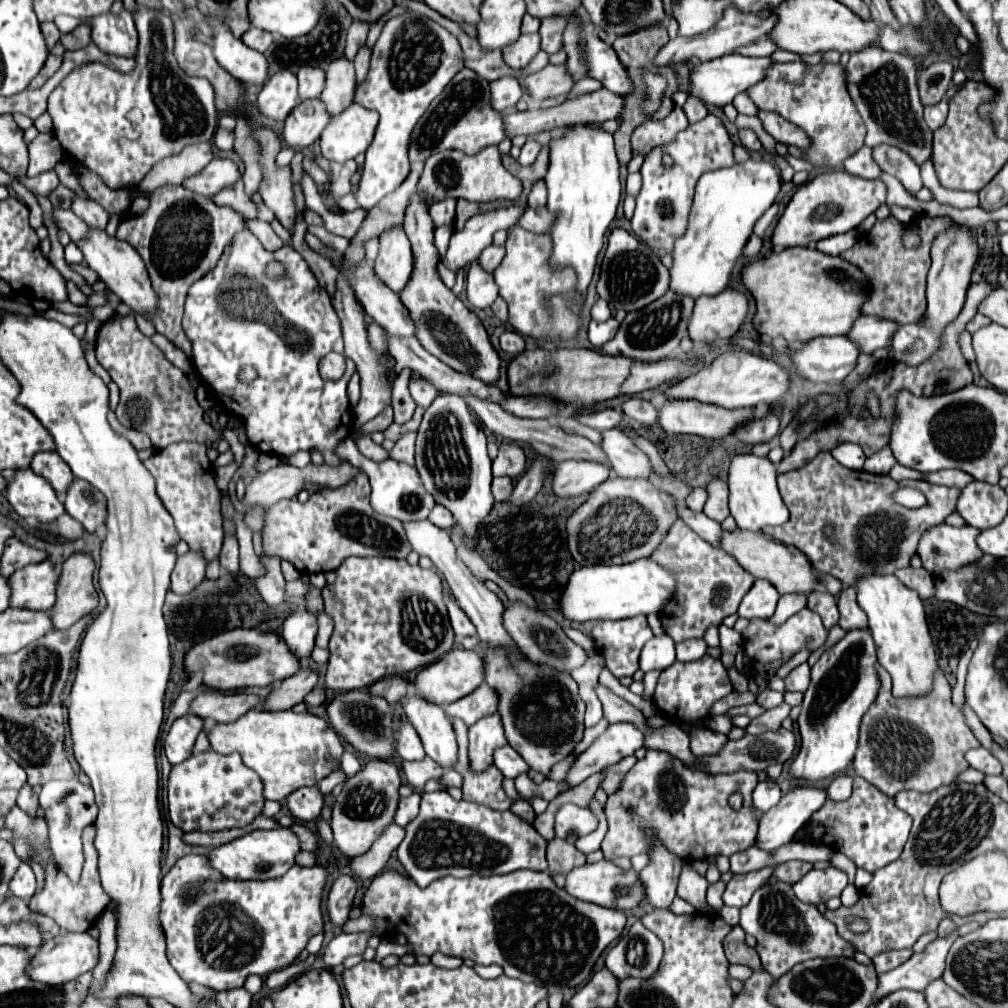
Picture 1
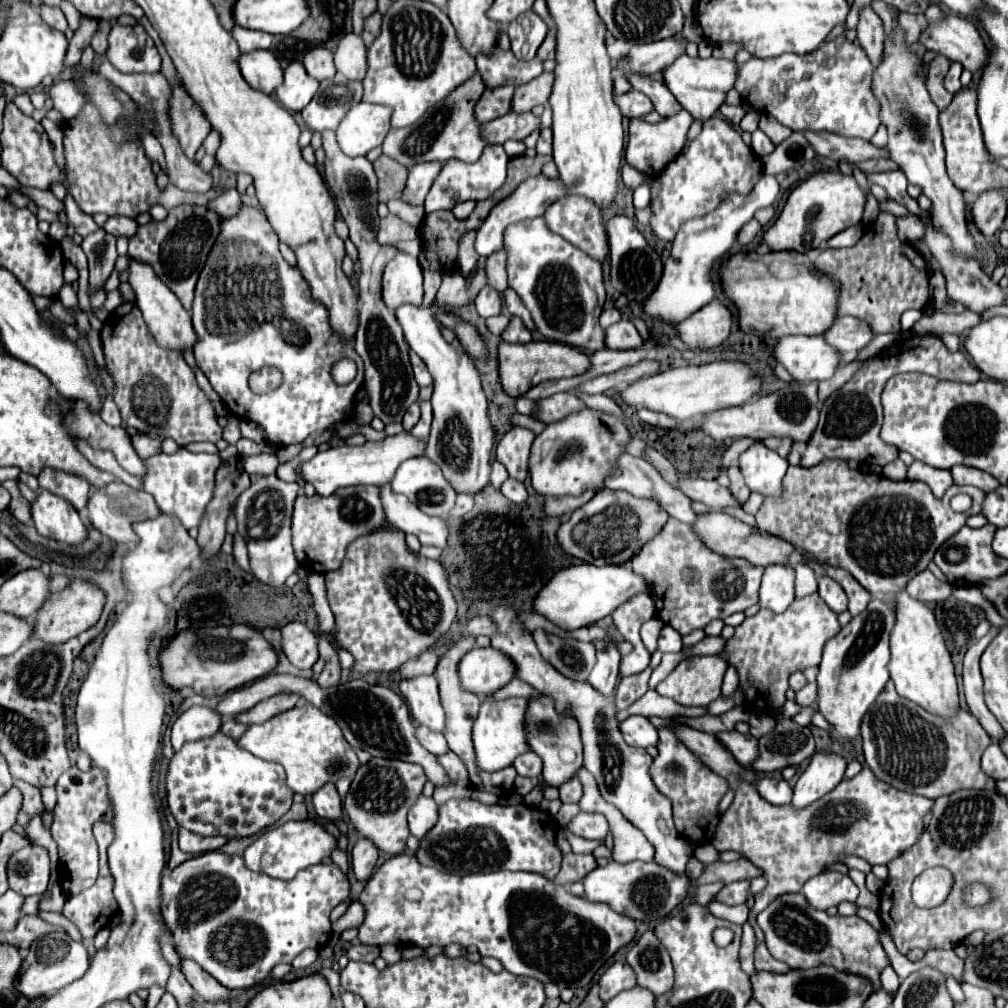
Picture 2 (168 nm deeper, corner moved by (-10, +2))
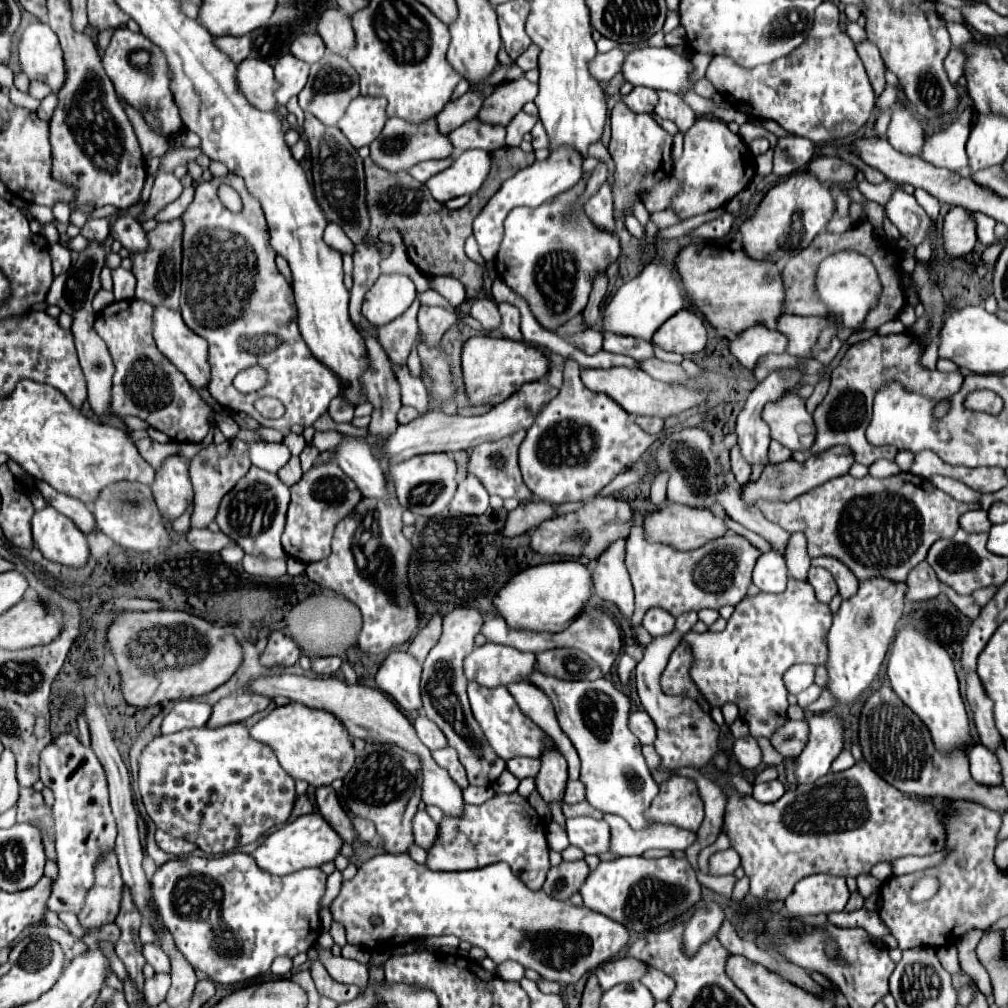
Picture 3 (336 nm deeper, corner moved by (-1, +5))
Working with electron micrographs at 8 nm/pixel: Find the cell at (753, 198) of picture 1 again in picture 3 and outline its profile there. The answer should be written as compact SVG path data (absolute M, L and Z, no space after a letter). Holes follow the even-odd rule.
M655 260L649 266L645 266L637 278L629 280L615 292L603 314L603 330L651 340L653 334L659 330L659 326L673 314L683 310L685 304L687 304L687 294L683 292L681 280L675 278L673 266L665 266L665 262Z

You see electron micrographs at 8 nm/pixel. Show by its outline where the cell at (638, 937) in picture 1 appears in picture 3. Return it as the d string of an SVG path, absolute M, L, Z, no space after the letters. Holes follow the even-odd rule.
M651 966L647 968L647 974L643 974L641 982L649 988L655 1000L667 1000L675 988L675 982L665 972L659 972L657 968Z

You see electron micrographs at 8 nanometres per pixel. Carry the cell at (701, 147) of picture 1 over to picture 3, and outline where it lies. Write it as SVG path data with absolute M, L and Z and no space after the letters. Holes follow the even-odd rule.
M699 116L697 122L685 132L683 156L671 170L671 176L681 182L681 188L673 194L669 210L673 210L679 220L717 210L745 190L753 174L753 156L741 136L733 134L725 122Z

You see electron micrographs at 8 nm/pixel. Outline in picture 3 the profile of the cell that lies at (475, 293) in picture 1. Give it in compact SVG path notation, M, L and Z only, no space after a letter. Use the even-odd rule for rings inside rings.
M477 296L471 304L471 310L469 314L481 322L481 326L485 330L491 330L491 328L497 328L499 322L501 322L501 316L499 316L499 310L497 310L497 304L487 298L487 296Z

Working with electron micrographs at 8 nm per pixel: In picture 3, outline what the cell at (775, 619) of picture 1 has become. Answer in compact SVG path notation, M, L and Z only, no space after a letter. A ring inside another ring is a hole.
M801 532L793 534L787 542L785 550L785 564L789 570L789 578L793 580L807 580L811 558L807 556L807 540Z

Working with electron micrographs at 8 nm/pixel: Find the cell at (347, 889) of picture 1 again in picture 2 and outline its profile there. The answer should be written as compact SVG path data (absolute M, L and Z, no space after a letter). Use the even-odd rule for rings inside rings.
M360 837L352 849L352 869L360 881L366 881L372 875L376 859L378 859L378 847L370 839Z

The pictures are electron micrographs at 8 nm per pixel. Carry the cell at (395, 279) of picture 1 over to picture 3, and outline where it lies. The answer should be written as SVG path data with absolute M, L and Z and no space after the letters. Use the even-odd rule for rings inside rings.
M381 272L371 290L365 294L363 316L377 326L389 324L411 306L415 296L415 284L407 274Z

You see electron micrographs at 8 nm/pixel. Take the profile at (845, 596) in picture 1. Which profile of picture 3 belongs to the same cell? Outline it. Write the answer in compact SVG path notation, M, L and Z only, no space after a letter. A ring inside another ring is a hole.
M827 556L813 558L811 564L813 564L813 566L827 568L827 570L833 574L833 578L835 578L835 582L837 582L837 586L839 586L839 594L841 594L843 600L849 600L849 598L855 594L859 582L857 582L857 578L851 574L851 570L849 570L845 564L841 564L839 560L827 558Z

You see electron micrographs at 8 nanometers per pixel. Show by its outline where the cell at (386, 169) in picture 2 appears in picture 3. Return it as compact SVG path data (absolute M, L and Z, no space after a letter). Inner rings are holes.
M503 146L491 152L491 172L483 184L483 188L471 196L469 204L461 210L447 210L441 202L431 198L425 184L413 180L409 172L387 172L379 168L371 158L365 158L365 176L367 176L367 204L371 210L371 232L377 236L383 228L395 228L403 244L407 248L409 258L425 276L455 276L467 288L467 296L477 296L483 284L483 266L471 262L465 252L463 244L465 238L473 234L473 220L481 212L481 208L489 202L489 198L501 188L501 184L513 176L519 168L525 168L535 162L533 152L523 152L521 148Z

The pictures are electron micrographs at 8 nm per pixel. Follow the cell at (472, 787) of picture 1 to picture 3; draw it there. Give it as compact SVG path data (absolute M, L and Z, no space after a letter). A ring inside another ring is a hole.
M455 608L453 612L447 612L443 616L443 634L441 634L437 646L431 648L427 660L423 662L421 696L423 696L423 712L425 712L425 716L429 720L433 720L443 730L443 734L447 736L449 746L459 752L459 760L467 770L469 784L473 784L473 786L491 786L501 776L501 772L505 770L505 762L493 754L493 750L489 748L483 732L479 730L479 726L477 726L477 722L475 722L475 718L471 714L469 700L467 700L467 680L463 676L463 658L473 650L473 646L475 646L473 638L477 636L477 632L481 628L481 622L483 622L481 614L477 610L473 610L473 608Z

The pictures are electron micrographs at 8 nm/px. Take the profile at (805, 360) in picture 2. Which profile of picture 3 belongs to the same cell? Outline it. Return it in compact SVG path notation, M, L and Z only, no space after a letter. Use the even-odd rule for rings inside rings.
M765 326L747 328L737 340L731 342L731 354L749 370L755 370L757 362L767 354L785 354L787 336L779 330L769 330Z

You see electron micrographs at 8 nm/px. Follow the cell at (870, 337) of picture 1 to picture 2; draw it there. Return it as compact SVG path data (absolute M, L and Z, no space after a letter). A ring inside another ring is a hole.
M838 317L828 331L824 331L824 341L834 347L840 355L840 363L854 361L856 353L870 343L874 337L868 323L854 317Z

